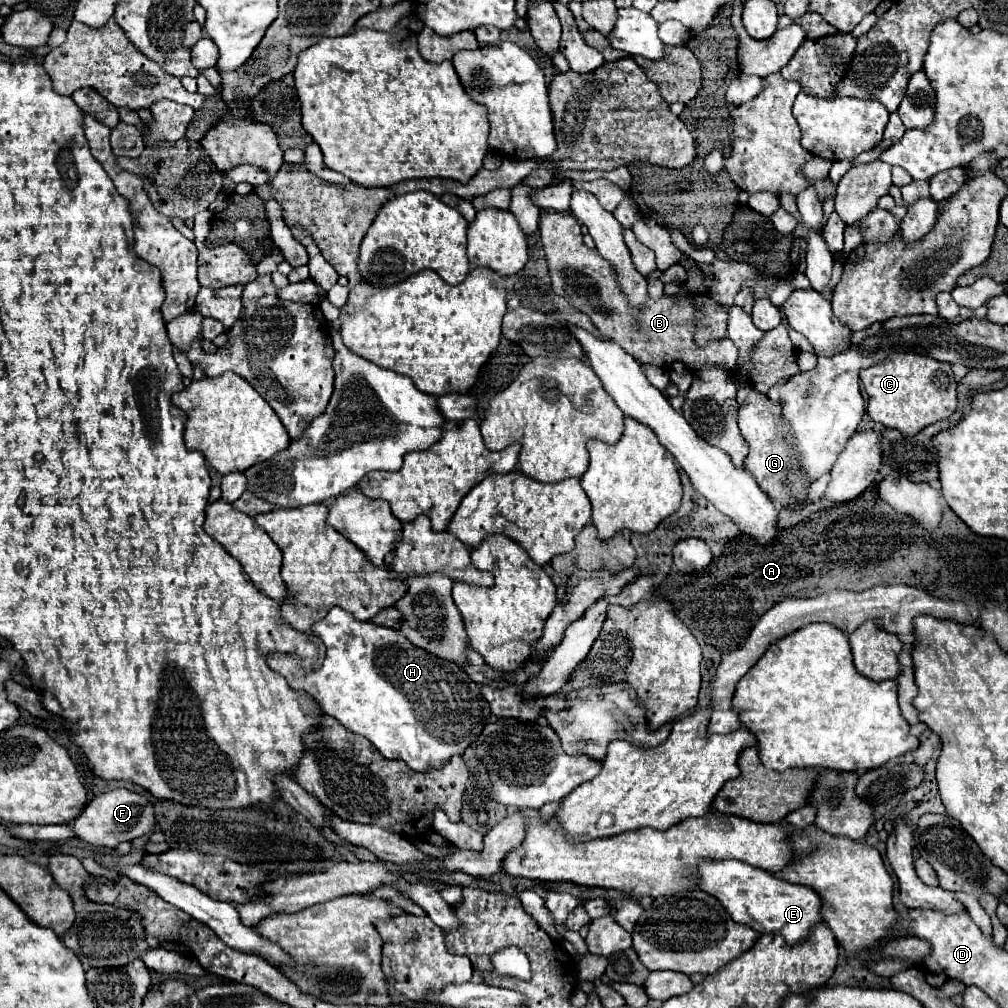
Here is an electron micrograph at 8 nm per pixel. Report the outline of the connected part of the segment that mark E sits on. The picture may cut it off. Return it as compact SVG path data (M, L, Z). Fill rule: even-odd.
M706 861L700 863L700 883L698 889L716 895L720 903L728 909L736 923L748 925L758 933L780 933L788 945L804 941L812 927L822 921L822 899L818 893L804 885L792 885L776 875L752 867L742 861Z

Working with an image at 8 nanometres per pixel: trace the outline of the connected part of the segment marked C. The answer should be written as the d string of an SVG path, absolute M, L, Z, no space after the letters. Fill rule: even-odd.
M890 353L888 359L860 371L868 393L868 415L888 427L914 435L928 425L948 419L956 411L956 379L950 363L918 353Z

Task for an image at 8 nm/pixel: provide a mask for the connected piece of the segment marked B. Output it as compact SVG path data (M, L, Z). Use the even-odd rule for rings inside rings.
M554 209L540 211L540 239L556 295L564 297L576 309L590 315L606 339L616 341L640 363L668 369L674 361L682 361L686 367L694 367L694 371L702 365L722 365L728 369L728 373L736 373L738 353L728 337L708 343L706 349L698 349L694 345L694 321L700 317L700 313L694 309L690 297L676 301L664 295L660 301L648 301L644 309L632 307L616 285L616 275L610 263L596 249L588 249L584 245L580 229L582 225L572 213L560 213Z

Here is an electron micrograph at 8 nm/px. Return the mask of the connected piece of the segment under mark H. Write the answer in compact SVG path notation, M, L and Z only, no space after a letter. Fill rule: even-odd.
M334 607L328 613L330 619L322 619L312 626L312 634L318 636L326 647L326 659L320 669L304 673L300 659L286 653L270 653L268 665L280 673L294 691L310 693L322 707L322 711L338 719L346 729L364 735L370 743L388 759L402 759L412 771L428 771L444 767L454 755L462 755L466 747L480 735L490 717L490 705L482 697L478 683L474 683L466 671L456 663L444 661L424 649L412 645L402 633L376 625L372 621L358 621L348 611Z

